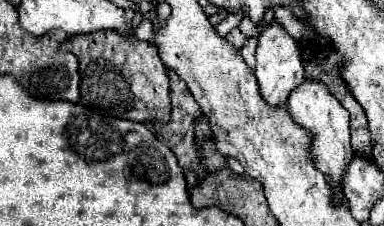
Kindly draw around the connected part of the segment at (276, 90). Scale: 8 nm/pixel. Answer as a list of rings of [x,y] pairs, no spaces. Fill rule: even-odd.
[[[271,23],[259,35],[259,43],[257,43],[257,51],[255,51],[255,61],[257,61],[255,77],[259,81],[259,91],[261,91],[263,99],[271,107],[283,107],[287,103],[289,93],[297,85],[301,85],[301,79],[303,79],[301,49],[299,49],[297,41],[279,23]]]

